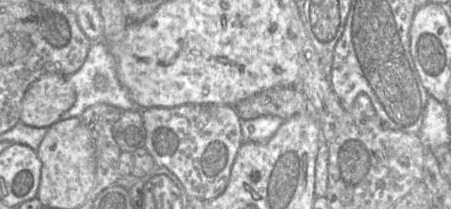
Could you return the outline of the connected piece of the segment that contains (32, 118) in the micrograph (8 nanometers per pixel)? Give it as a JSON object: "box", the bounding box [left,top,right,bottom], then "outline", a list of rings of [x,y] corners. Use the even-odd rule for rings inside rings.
{"box":[20,73,75,127],"outline":[[[46,73],[30,84],[22,100],[20,122],[31,127],[50,127],[75,102],[75,91],[66,77]]]}

